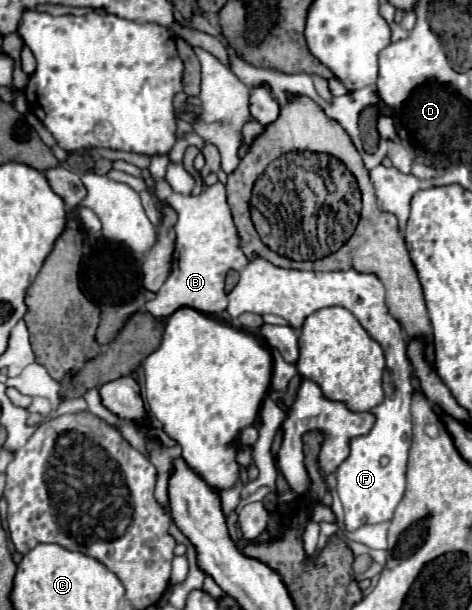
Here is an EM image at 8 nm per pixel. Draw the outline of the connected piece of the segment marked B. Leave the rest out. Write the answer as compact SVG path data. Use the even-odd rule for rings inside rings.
M154 155L148 171L154 179L154 195L178 213L174 269L156 297L146 303L146 311L158 321L166 321L174 311L182 307L192 307L204 315L220 315L222 311L226 311L228 305L224 293L226 273L230 269L242 269L248 263L246 255L238 247L238 231L232 219L230 205L226 201L226 189L222 183L216 183L212 187L204 187L198 197L176 193L166 181L168 163L168 155Z

